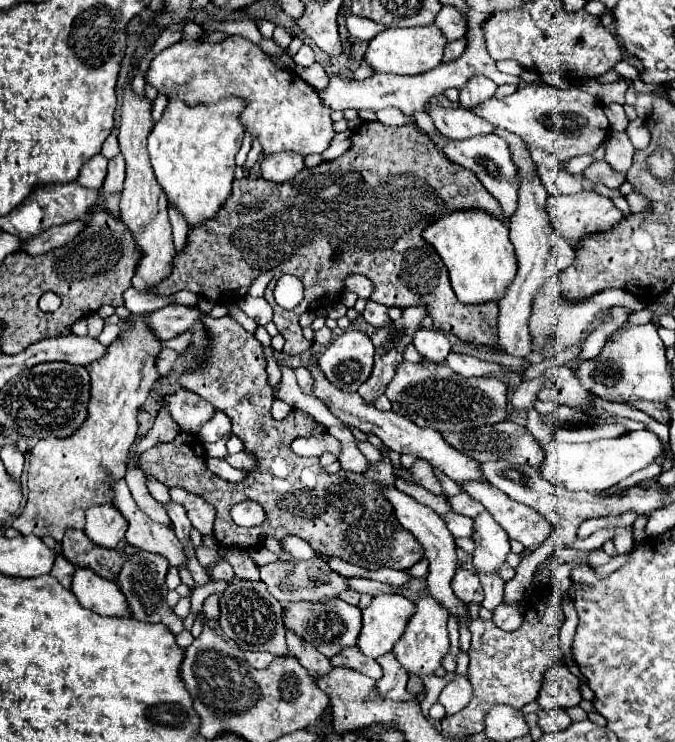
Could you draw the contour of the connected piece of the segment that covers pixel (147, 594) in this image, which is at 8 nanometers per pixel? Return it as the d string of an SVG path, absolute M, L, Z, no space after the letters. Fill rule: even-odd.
M135 549L135 553L129 555L129 561L125 561L115 583L119 585L121 593L125 595L127 603L129 603L129 611L135 619L147 621L147 623L165 623L175 635L179 635L185 627L183 627L183 619L177 617L173 607L167 605L167 591L169 591L169 589L165 589L167 571L169 571L169 561L165 557Z

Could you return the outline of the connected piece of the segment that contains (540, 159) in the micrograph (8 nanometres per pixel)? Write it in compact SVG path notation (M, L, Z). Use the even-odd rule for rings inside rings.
M547 83L521 85L505 99L491 97L475 109L475 115L487 119L495 127L513 131L527 143L533 161L537 163L541 183L547 187L550 196L575 194L583 190L579 177L565 171L565 161L575 155L591 155L609 133L609 119L603 105L579 87L557 89Z

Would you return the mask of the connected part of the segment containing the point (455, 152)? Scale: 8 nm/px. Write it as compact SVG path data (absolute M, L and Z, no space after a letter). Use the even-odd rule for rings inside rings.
M489 133L489 135L481 135L481 137L469 137L469 139L461 139L461 141L449 141L447 147L445 147L445 155L449 161L473 171L477 175L477 179L483 183L483 187L493 195L497 197L497 201L501 203L503 207L503 213L505 217L509 219L517 207L517 169L515 165L511 163L511 157L509 157L509 147L507 143L495 135L495 133Z

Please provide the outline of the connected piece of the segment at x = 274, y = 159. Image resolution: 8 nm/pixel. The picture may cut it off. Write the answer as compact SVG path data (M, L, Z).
M275 153L261 161L261 173L267 181L285 183L305 169L305 157L299 153Z

